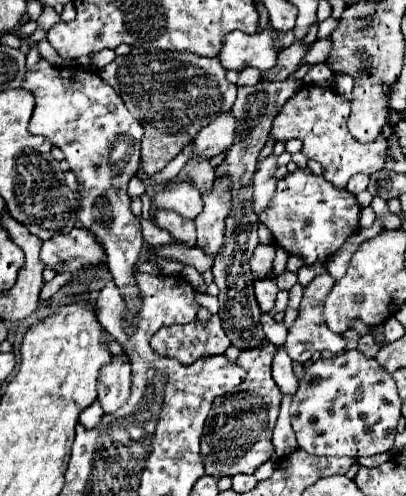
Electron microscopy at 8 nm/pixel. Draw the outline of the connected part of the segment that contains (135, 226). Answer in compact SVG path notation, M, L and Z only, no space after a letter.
M40 59L32 71L26 71L22 89L32 91L36 99L30 133L44 135L52 141L52 145L60 147L78 179L78 221L84 229L94 233L106 249L108 269L126 299L126 333L132 335L136 327L134 315L138 313L138 307L142 307L134 275L144 239L140 221L130 211L126 187L140 167L140 141L144 129L130 115L116 91L94 71L84 71L80 67L52 67L46 59Z

